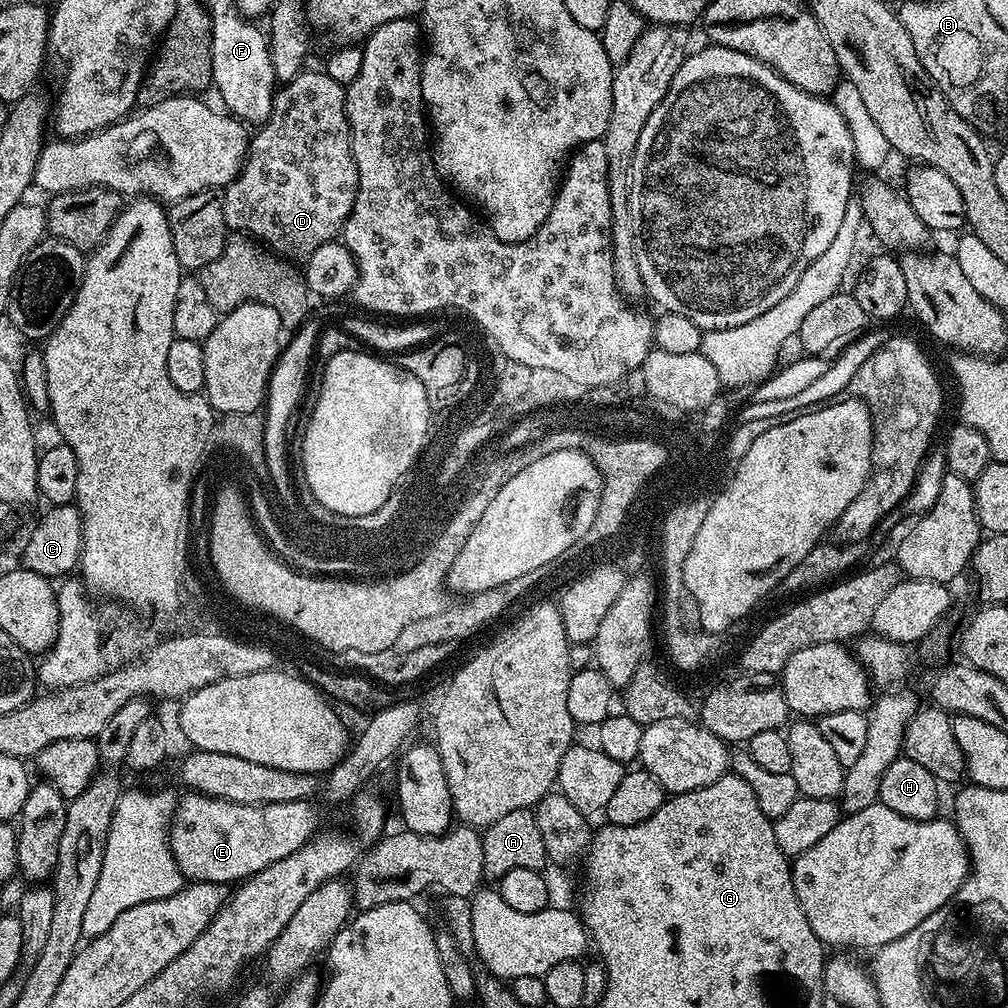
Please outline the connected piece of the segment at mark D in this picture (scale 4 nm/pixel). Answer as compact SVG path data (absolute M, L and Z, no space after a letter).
M301 70L277 91L270 118L255 129L244 165L222 192L229 229L263 242L292 262L305 262L318 246L335 241L343 233L358 194L359 174L346 118L345 85L334 82L327 71L308 71Z

